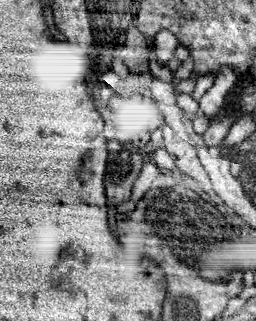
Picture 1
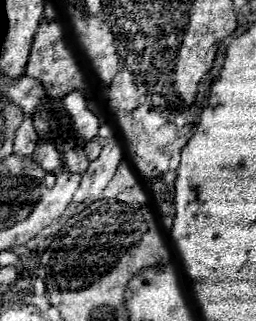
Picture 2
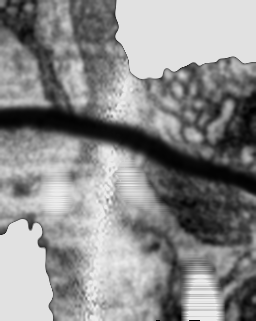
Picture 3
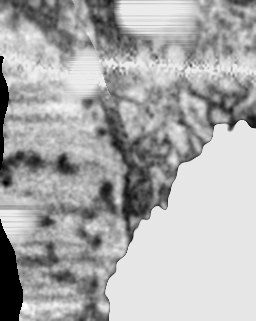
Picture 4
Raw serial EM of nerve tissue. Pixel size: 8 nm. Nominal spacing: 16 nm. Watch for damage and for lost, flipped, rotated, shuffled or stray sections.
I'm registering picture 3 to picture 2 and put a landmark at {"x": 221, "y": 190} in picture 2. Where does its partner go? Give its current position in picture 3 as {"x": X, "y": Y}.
{"x": 58, "y": 150}

